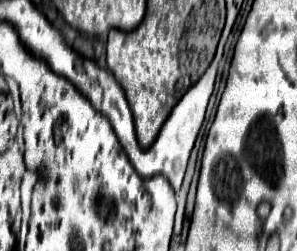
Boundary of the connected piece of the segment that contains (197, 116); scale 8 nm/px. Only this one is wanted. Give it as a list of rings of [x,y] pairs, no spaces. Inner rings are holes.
[[[216,62],[210,64],[210,68],[202,74],[202,78],[182,96],[182,100],[174,106],[174,110],[170,112],[168,120],[162,124],[160,128],[160,134],[156,138],[156,142],[140,152],[140,154],[132,154],[132,162],[136,162],[136,172],[142,176],[142,178],[152,178],[156,174],[164,174],[172,188],[178,192],[180,186],[182,186],[182,178],[184,178],[184,172],[186,172],[186,164],[188,164],[188,158],[190,158],[190,152],[194,148],[194,142],[196,142],[196,136],[200,132],[200,126],[204,122],[204,112],[206,112],[206,106],[208,106],[208,100],[212,96],[212,90],[214,90],[214,80],[216,80]]]

